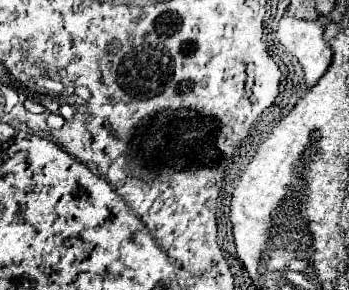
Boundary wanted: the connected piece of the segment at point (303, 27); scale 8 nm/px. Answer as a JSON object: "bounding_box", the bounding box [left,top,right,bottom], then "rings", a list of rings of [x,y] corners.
{"bounding_box":[278,17,332,87],"rings":[[[282,17],[278,25],[278,41],[300,61],[308,87],[314,87],[330,67],[332,49],[324,41],[324,29],[318,19]]]}

